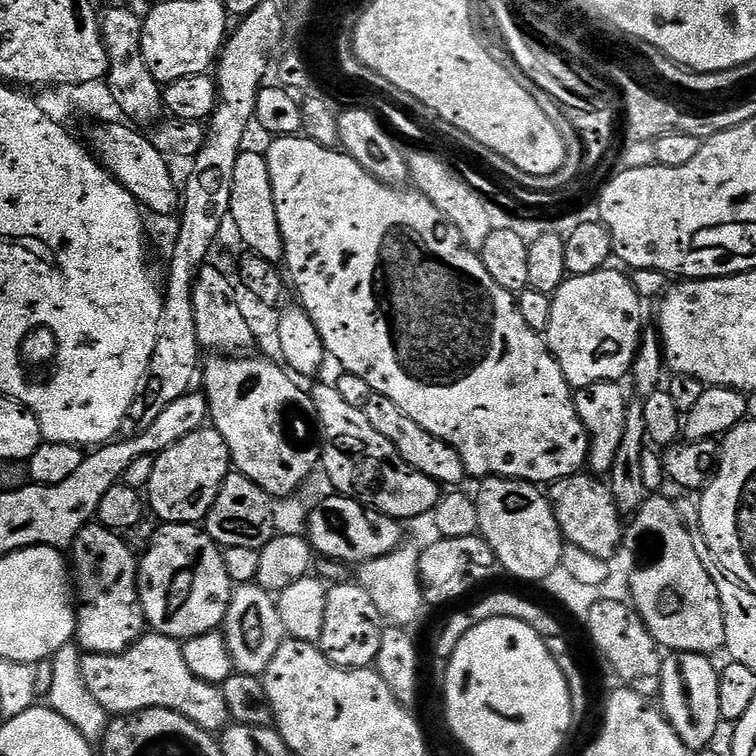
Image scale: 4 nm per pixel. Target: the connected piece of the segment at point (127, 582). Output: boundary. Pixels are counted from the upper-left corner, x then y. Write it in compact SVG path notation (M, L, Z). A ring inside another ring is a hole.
M93 522L78 533L70 545L70 567L78 597L74 640L88 654L125 652L146 632L138 587L138 556L124 540L127 539L123 535Z

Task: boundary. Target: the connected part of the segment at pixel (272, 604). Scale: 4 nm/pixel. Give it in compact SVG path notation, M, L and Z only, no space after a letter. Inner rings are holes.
M255 582L239 585L233 591L222 631L232 655L235 671L245 672L247 676L263 677L274 654L278 654L278 646L282 646L286 638L279 603L274 599L273 593Z

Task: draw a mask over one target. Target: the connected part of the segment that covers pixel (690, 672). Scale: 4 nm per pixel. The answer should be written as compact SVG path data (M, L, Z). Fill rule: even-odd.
M674 652L664 656L658 704L664 713L664 719L672 725L678 738L682 738L690 750L706 747L722 727L718 702L720 672L712 662L709 657L693 652Z

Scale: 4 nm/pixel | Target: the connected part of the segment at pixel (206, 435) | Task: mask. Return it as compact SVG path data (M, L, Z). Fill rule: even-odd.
M215 426L199 428L194 434L186 434L174 446L155 457L153 474L146 487L146 504L166 524L195 524L207 521L208 511L218 498L218 490L230 471L228 447Z

